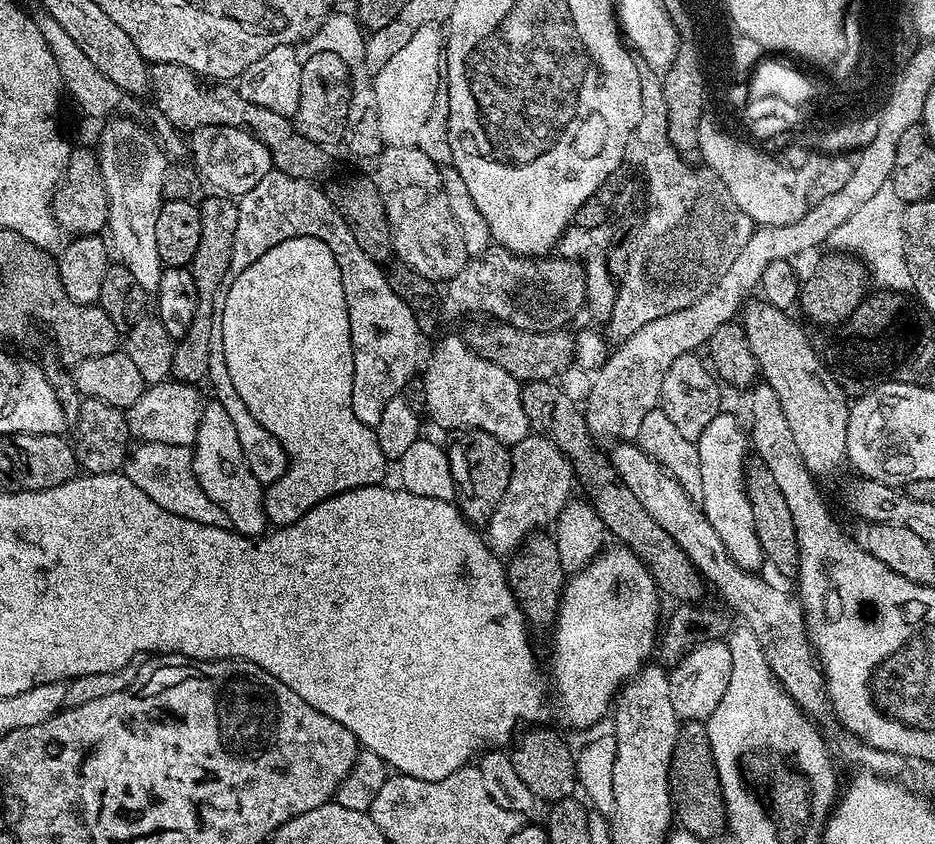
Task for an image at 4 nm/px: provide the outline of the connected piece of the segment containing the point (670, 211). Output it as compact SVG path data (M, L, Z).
M631 51L631 62L641 89L641 115L634 138L642 150L646 198L642 228L633 241L612 314L606 320L606 336L612 342L626 340L654 318L686 310L698 302L730 270L754 230L752 219L738 210L730 190L711 168L690 166L670 142L661 73L650 68L639 52Z

